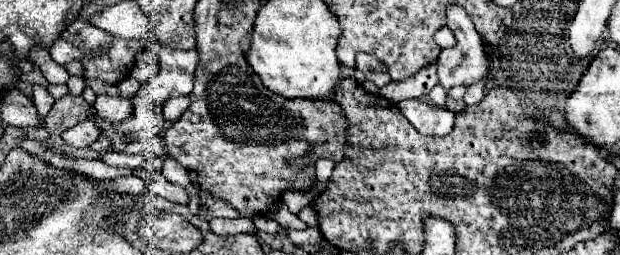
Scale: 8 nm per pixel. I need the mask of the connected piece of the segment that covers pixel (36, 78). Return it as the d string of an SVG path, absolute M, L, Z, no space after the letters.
M33 64L33 70L31 70L31 72L21 72L19 77L22 81L29 82L29 84L41 84L41 86L45 86L45 88L47 88L47 80L43 78L41 70L37 68L37 64Z

